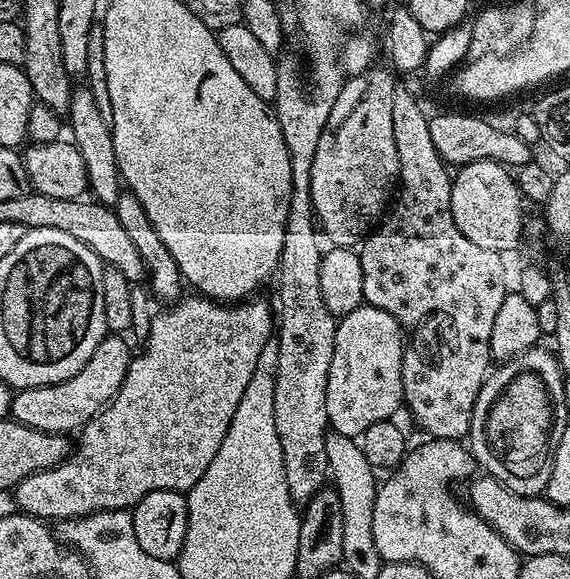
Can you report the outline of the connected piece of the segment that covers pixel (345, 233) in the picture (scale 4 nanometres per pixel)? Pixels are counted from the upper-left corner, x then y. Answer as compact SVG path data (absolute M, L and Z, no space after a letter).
M373 66L343 81L328 124L320 132L316 160L312 160L310 191L314 212L321 233L325 237L327 234L338 248L357 247L379 225L400 182L396 136L392 132L396 79L388 71Z

